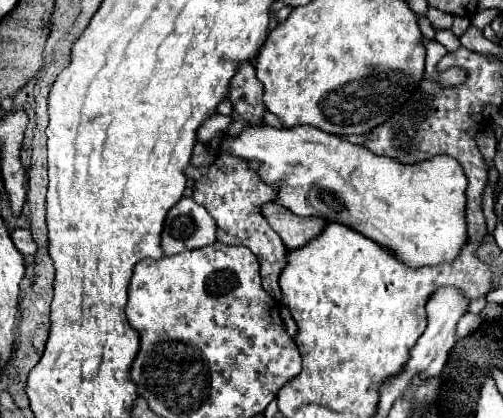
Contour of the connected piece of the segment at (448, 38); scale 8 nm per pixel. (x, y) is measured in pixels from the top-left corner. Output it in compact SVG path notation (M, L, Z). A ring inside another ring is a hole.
M437 30L435 40L441 42L447 48L447 52L451 52L451 50L455 50L455 48L461 46L460 40L453 34L453 30Z

